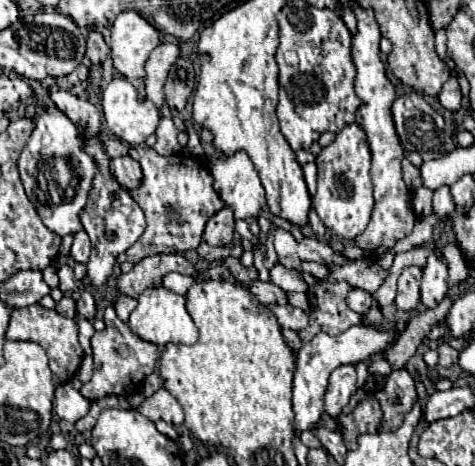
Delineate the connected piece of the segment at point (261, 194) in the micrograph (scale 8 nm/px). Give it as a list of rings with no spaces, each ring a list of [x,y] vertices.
[[[237,151],[237,153],[231,155],[231,157],[211,157],[211,159],[209,159],[209,169],[211,169],[211,175],[213,175],[213,179],[215,179],[215,183],[213,183],[215,191],[221,195],[221,199],[225,201],[225,205],[233,209],[235,219],[265,217],[265,219],[269,219],[273,225],[287,229],[291,235],[295,235],[295,239],[305,239],[299,227],[287,223],[285,219],[275,219],[275,215],[271,215],[271,211],[267,211],[265,191],[263,191],[263,187],[261,187],[259,175],[257,175],[257,171],[255,171],[255,167],[253,167],[253,163],[251,163],[251,159],[247,157],[245,151]]]

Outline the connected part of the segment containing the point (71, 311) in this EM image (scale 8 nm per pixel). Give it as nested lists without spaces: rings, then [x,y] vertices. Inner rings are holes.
[[[63,297],[59,303],[57,303],[57,307],[55,307],[55,311],[59,311],[59,315],[63,315],[63,317],[75,317],[75,301],[71,299],[71,297]]]

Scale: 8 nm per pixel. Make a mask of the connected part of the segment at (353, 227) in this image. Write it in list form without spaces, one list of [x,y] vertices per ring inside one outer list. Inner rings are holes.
[[[357,123],[347,125],[341,133],[337,133],[337,139],[331,145],[321,149],[315,163],[319,169],[317,193],[313,197],[315,211],[327,229],[351,241],[365,231],[373,209],[373,185],[369,177],[371,153],[363,129]],[[343,189],[347,195],[343,195]]]

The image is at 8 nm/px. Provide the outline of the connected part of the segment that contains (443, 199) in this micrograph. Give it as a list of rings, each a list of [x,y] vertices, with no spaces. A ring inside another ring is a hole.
[[[439,187],[433,197],[433,213],[439,215],[441,221],[445,221],[453,209],[455,209],[455,203],[451,199],[449,187]]]

